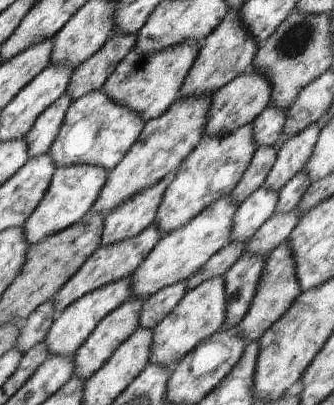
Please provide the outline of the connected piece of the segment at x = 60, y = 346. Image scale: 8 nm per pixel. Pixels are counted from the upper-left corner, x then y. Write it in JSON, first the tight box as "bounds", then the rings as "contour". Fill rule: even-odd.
{"bounds":[44,276,130,356],"contour":[[[130,276],[100,287],[64,309],[51,324],[44,342],[53,356],[74,356],[81,344],[93,333],[97,324],[130,297]]]}

